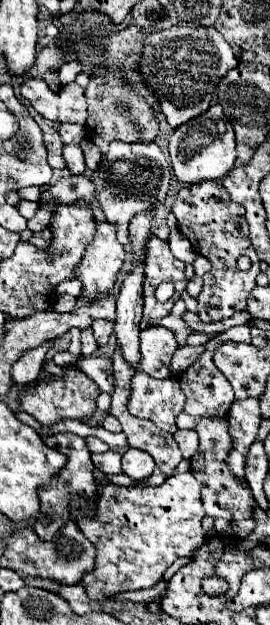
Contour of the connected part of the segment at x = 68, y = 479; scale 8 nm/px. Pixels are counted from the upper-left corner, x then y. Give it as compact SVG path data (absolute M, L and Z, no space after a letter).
M57 433L57 435L49 435L47 439L43 439L49 447L57 449L59 453L67 455L67 463L61 467L61 471L53 477L51 483L43 485L39 489L39 503L40 511L43 515L46 515L51 519L50 524L47 523L35 523L35 531L37 535L41 537L43 541L49 541L54 537L56 532L67 523L71 521L71 515L69 515L69 499L71 495L81 495L83 499L89 499L93 501L97 497L97 485L95 485L95 477L93 477L93 463L91 463L91 453L89 449L85 447L85 439L81 439L79 435L75 433Z

